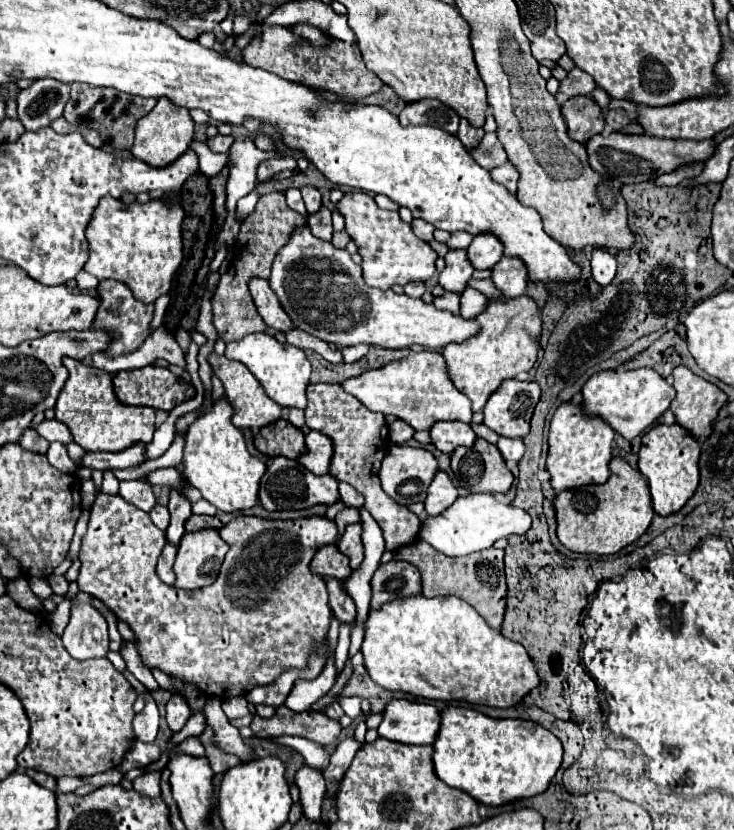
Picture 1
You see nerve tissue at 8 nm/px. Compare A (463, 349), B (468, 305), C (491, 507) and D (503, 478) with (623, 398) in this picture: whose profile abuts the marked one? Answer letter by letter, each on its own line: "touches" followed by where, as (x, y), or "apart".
A: apart
B: apart
C: apart
D: apart

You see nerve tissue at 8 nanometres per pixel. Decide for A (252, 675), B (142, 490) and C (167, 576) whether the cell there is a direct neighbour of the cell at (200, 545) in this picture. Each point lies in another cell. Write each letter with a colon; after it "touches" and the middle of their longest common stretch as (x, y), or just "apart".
A: touches (218, 571)
B: apart
C: touches (173, 568)

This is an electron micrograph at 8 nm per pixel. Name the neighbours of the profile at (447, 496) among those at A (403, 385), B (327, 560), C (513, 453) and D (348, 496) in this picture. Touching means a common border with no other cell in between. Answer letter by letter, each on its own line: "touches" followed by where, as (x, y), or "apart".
A: apart
B: apart
C: apart
D: apart

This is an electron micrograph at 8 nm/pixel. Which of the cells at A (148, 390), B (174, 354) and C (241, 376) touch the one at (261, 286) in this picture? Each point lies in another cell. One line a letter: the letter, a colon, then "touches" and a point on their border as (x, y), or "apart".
A: apart
B: apart
C: apart

